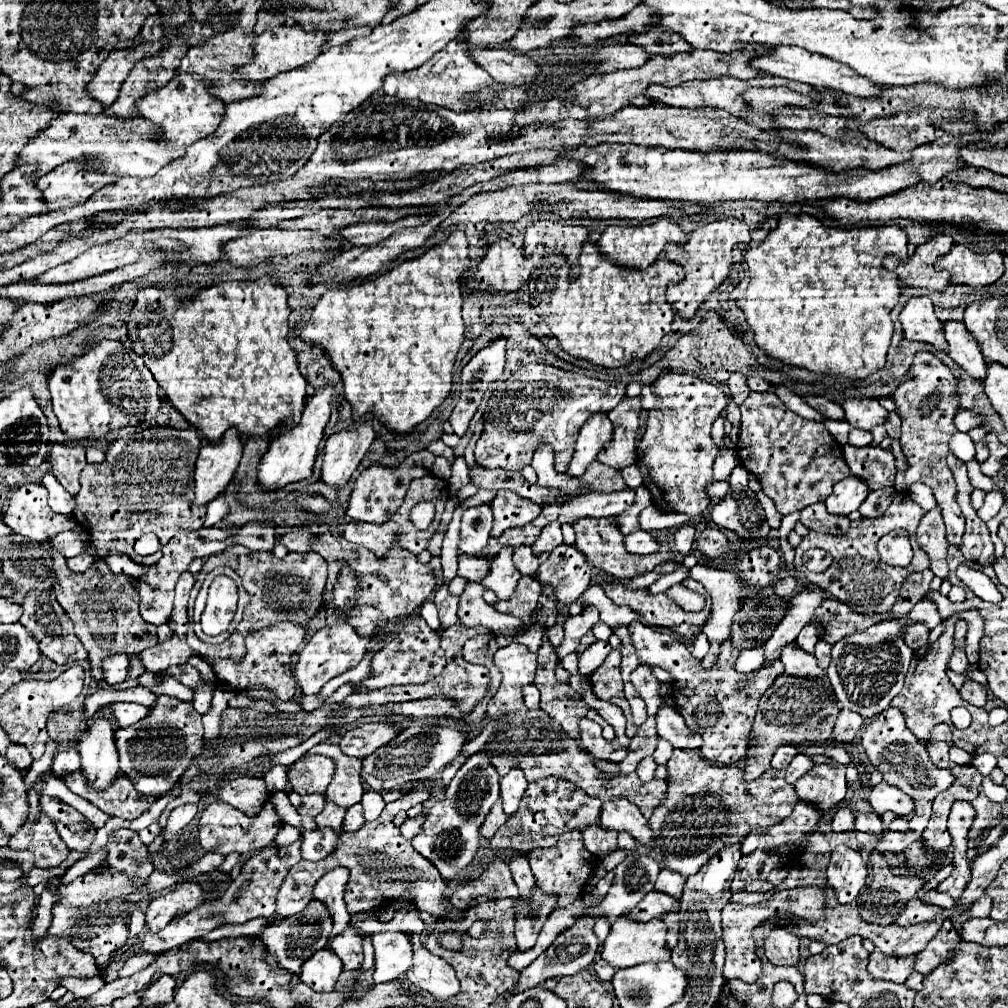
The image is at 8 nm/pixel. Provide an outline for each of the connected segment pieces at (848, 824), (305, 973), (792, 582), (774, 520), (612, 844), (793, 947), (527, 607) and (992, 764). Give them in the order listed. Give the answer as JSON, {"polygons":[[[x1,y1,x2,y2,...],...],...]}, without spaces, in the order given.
{"polygons":[[[839,807,837,813,833,815,833,821,831,821,831,827,833,831,851,831,853,829,853,821,855,821,855,815,851,813,851,809,847,807]],[[331,949,317,951,311,959,307,959,301,967,299,979,307,983,313,991,333,991,335,983,341,975,341,961]],[[788,576,779,580,775,586,775,593,779,597,790,597,795,590,797,581,794,577]],[[759,491,759,493,757,493,757,499,759,499,759,503,761,503,761,505,763,505,763,509,765,509,765,521,767,521,769,527,771,527,771,529,779,529,783,515,775,509,773,501,771,501,763,491]],[[587,827,583,831,583,841,585,841,585,849,593,853,595,857,605,857,617,849,617,833,609,829,601,829,601,827,599,829]],[[773,929,765,939,765,957,773,965,797,965,799,963,799,937,789,929]],[[523,577,513,593,513,597,509,601,499,601,495,605,497,611,501,613,509,613,517,619,521,619,523,623,529,623,535,617,535,607,537,607,537,599,541,593,541,585,533,579,533,577]],[[983,753,983,755,975,755,973,761,971,761,971,765,977,767,977,771,987,777,997,767,997,759,991,753]]]}

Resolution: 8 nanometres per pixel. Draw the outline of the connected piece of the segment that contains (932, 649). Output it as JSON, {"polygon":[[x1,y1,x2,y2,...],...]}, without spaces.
{"polygon":[[953,615,951,619,947,619,947,621,943,621,943,623,945,623,945,633,943,633,937,641,929,643,925,649,917,649,917,651,913,653,911,667,909,667,909,671,907,671,907,675,905,675,905,685,903,685,901,693,891,701,891,707,897,707,897,709,903,713,907,727,909,727,911,733,913,733,919,741,923,741,923,743,927,743,927,739,929,739,929,735,931,735,931,729,933,729,935,725,939,725,939,723,951,725,949,713,951,713,953,707,957,707,957,705,969,707,969,703,965,703,965,701,961,699,959,691,949,683,949,679,947,679,947,675,945,675,947,657,949,657,951,651,953,651,953,627,955,627,955,623,957,623,957,615]]}

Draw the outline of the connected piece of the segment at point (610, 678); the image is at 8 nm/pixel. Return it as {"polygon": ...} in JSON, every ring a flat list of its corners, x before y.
{"polygon":[[613,649,607,655,607,659,597,667,597,671,589,677,589,681,591,681,591,689,593,689,595,697,609,701,609,703,623,709,623,713,627,717,625,733,627,733,627,737,633,737,637,733,637,727,633,725,631,709,629,709,629,703,623,695,623,681,621,681,621,673,619,673,619,663,621,663,621,653,619,653,619,649]]}

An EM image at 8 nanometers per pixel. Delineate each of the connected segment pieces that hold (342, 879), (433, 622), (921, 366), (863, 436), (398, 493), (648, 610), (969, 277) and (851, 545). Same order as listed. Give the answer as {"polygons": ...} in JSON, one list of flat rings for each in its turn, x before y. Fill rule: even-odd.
{"polygons":[[[339,867,339,869,333,869,327,875,323,875,313,889,315,899,325,903,325,907,329,909,329,915,333,919,331,937,343,933,351,921,347,907,345,907,345,901,343,901,343,891,345,891,347,879,349,879,349,871,345,867]],[[431,599,421,607,421,617,427,621,427,625,429,625,433,631,441,631,439,615,437,615,437,607,433,605,433,601,431,601]],[[921,351,915,355,911,369,905,375,905,383,901,383,893,395,895,405,899,407,903,415,903,433,901,433,901,447,907,457,909,469,897,471,895,477,895,489,907,491,911,483,921,481,933,489,933,495,937,499,937,507,943,513,945,527,947,527,947,541,955,547,961,547,961,537,965,529,965,519,959,511,959,505,955,501,955,479,947,467,947,455,949,447,947,441,953,433,957,433,953,425,953,417,959,411,957,407,957,395,955,395,955,377,949,367,945,367,935,355,929,351]],[[851,429,851,433,849,433,848,443,853,447,867,447,867,445,871,445,871,441,873,441,873,435,867,431]],[[413,453,405,459,403,465,399,465,397,469,389,469,389,467,383,467,379,463,371,465,369,469,365,469,359,479,355,481,355,489,351,493,351,499,347,503,347,515,353,519,353,521,363,521,363,523,387,523,391,519,391,515,401,507,403,499,405,499,405,493,407,493,407,487,411,483,411,479,417,479,417,477,423,477,429,473,427,467,419,467,419,455]],[[601,583,601,585,605,589,605,595,615,605,629,605,633,611,637,611,643,617,643,623,651,627,667,627,679,633,685,641,691,641,697,633,701,633,701,627,707,621,707,615,711,611,709,597,707,597,707,605,703,611,685,613,665,593,649,595,645,589,629,591,621,583]],[[953,245,953,249,937,261,939,271,951,273,951,283,983,287,995,283,1003,275,1003,255,999,251,975,253,967,245]],[[897,493,893,503,887,507,887,511,881,517,851,521,851,527,849,527,847,535,833,537,833,535,809,531,809,535,803,537,801,545,795,549,795,567,799,571,803,571,813,585,823,587,827,593,831,593,831,597,855,607,855,609,851,609,855,613,863,613,863,615,889,613,891,607,895,605,897,597,899,597,901,583,905,583,905,575,913,573,913,571,923,571,923,569,929,567,929,557,925,555,925,551,921,551,921,547,917,545,917,539,915,539,915,529,917,529,923,515,925,515,925,509,919,507,915,501,911,501,911,497,907,493],[893,529,905,529,911,537,911,545,913,545,911,569,891,569,879,559,877,541],[811,547,825,549,827,553,833,555,833,563,825,573,813,573,813,571,807,571,803,567,801,557]]]}

